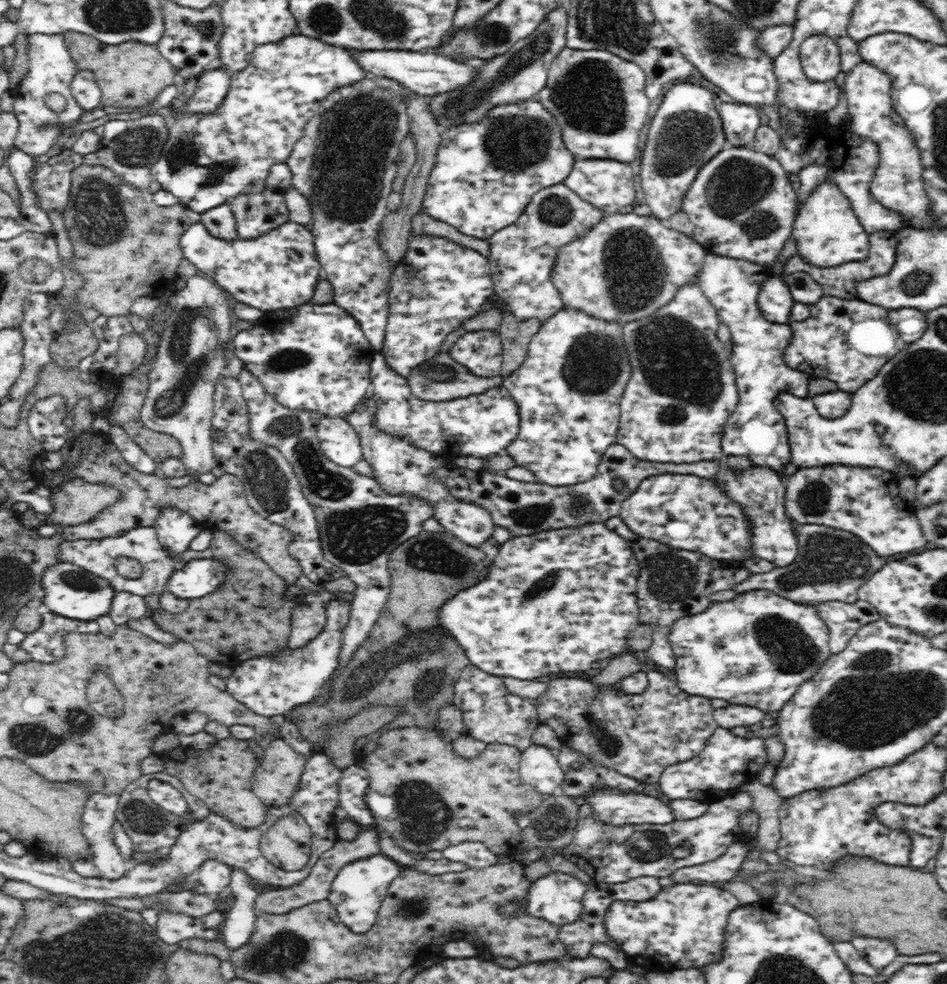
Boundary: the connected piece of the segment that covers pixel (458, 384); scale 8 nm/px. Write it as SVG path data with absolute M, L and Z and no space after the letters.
M448 352L435 354L432 358L422 362L418 367L408 372L408 376L404 376L411 393L420 400L434 400L436 402L454 400L455 398L464 398L465 396L480 394L486 392L488 388L500 386L503 379L498 376L484 379L473 375L460 363L456 363Z

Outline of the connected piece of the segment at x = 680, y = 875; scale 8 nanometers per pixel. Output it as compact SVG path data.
M738 838L738 842L732 842L726 852L710 862L689 866L676 870L671 878L676 883L690 883L691 880L703 880L707 884L712 882L726 882L738 878L740 864L744 862L746 854L750 854L750 847L746 840Z

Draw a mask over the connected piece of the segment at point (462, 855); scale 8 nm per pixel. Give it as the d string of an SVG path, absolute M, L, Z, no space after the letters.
M461 842L441 850L443 857L452 862L462 862L468 869L483 869L498 863L498 854L492 852L483 842Z

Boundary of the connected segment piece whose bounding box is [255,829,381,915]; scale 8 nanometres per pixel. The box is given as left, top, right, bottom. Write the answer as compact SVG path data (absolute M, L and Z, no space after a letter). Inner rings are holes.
M361 829L360 832L352 840L339 839L327 851L324 851L317 861L313 864L310 874L301 880L292 888L284 890L276 890L276 888L264 889L260 891L255 900L255 908L264 910L268 914L284 914L291 910L303 907L304 905L326 900L329 897L329 890L335 875L346 864L355 860L370 858L371 856L381 853L378 849L378 838L380 835L375 831L366 831Z

